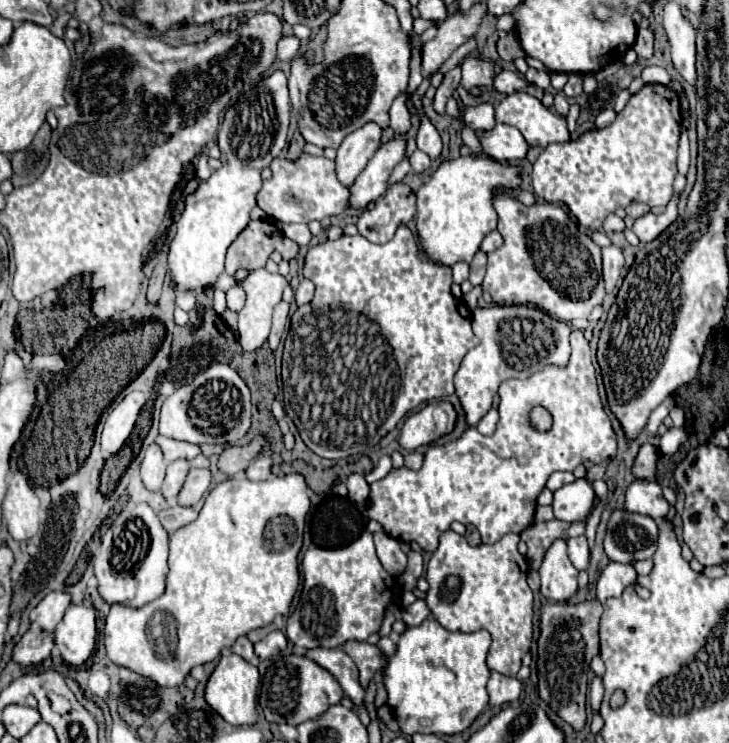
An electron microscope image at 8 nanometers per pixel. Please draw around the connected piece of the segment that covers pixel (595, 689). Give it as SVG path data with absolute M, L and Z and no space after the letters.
M597 676L593 679L591 683L592 684L590 684L589 686L589 702L592 711L595 714L595 712L599 713L600 705L604 697L604 687L601 684L602 679Z

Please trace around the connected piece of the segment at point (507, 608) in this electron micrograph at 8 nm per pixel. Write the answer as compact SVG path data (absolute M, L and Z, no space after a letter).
M447 530L439 538L439 546L427 564L427 606L433 618L451 632L477 632L487 630L491 634L491 646L487 655L489 670L505 676L515 676L521 668L523 656L531 648L533 640L533 590L527 586L529 564L517 550L519 534L507 534L495 544L469 546L467 540L453 530Z

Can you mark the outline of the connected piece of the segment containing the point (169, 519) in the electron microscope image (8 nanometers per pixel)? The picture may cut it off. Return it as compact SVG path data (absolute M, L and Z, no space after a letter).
M171 506L163 512L159 512L159 520L163 524L163 528L173 534L177 528L193 522L197 518L197 512L193 508L179 508L179 506Z

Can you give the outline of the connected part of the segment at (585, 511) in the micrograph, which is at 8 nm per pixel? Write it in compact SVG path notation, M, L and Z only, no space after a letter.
M575 480L555 490L553 510L555 518L563 522L579 522L587 520L595 502L595 492L587 480Z

